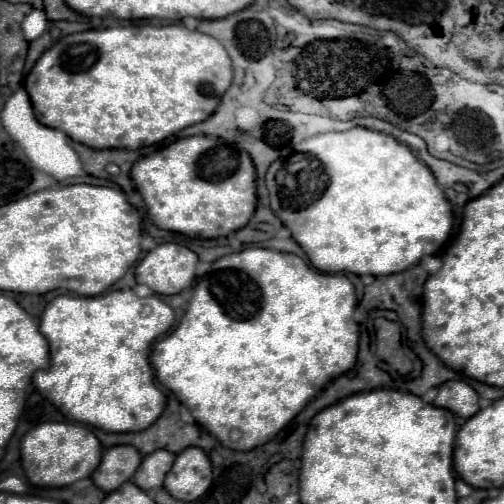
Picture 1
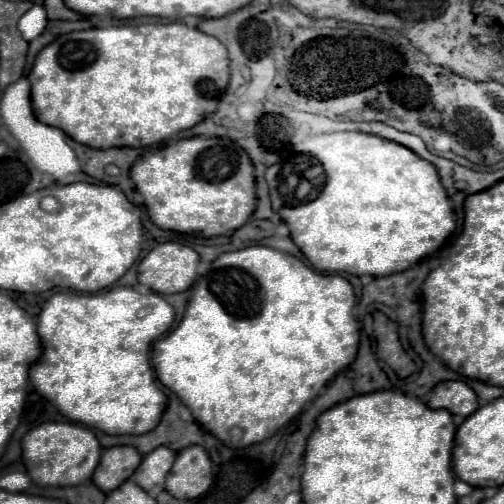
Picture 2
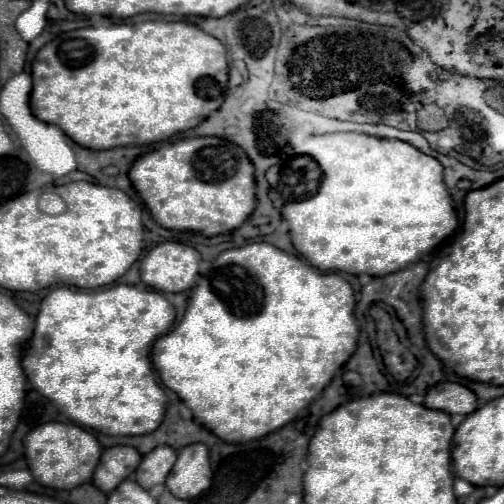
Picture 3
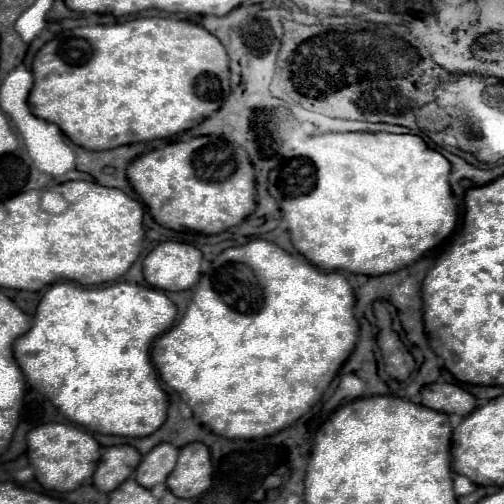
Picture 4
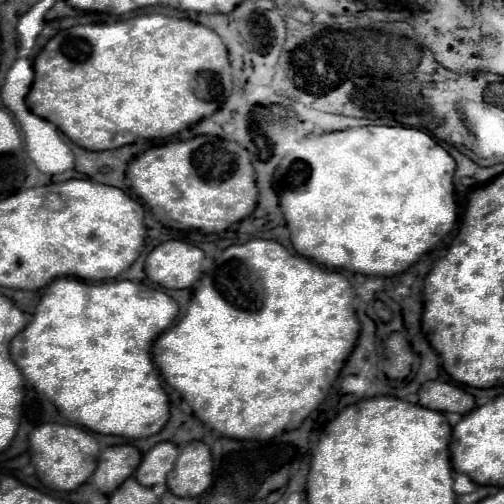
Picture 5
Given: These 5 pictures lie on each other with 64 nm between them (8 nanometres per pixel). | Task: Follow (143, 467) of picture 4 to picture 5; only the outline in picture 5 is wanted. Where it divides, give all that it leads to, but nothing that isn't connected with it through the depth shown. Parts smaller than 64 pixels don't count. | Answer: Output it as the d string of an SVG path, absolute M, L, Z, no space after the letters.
M160 442L156 444L144 458L142 464L136 470L136 480L142 486L154 486L160 482L166 482L168 472L174 468L178 458L178 446L172 442Z

